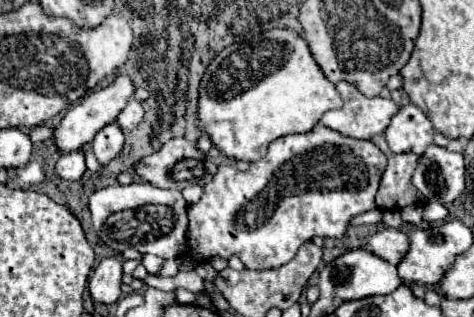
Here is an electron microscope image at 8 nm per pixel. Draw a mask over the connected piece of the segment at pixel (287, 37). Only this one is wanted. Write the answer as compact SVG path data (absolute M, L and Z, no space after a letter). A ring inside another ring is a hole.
M277 28L263 32L259 38L233 42L215 56L215 60L207 66L205 76L201 78L197 114L201 120L201 130L211 136L213 144L225 156L255 162L267 154L267 146L273 140L289 134L311 132L327 110L337 110L341 106L341 94L315 62L307 40L295 30Z

